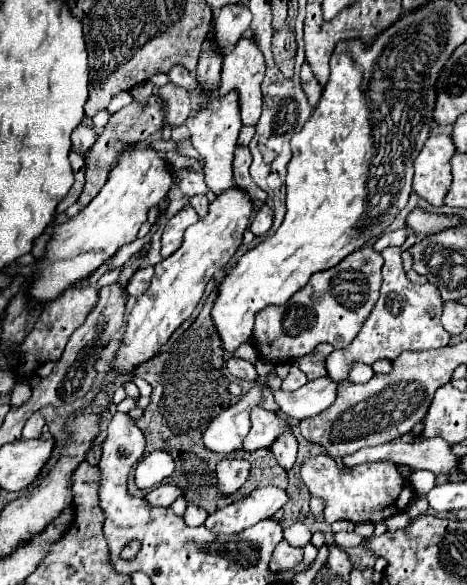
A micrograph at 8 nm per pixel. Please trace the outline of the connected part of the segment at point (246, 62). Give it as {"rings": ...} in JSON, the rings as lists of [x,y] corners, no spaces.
{"rings":[[[242,37],[224,57],[220,93],[236,89],[240,95],[240,113],[244,125],[256,125],[262,111],[262,79],[266,63],[254,37]]]}

